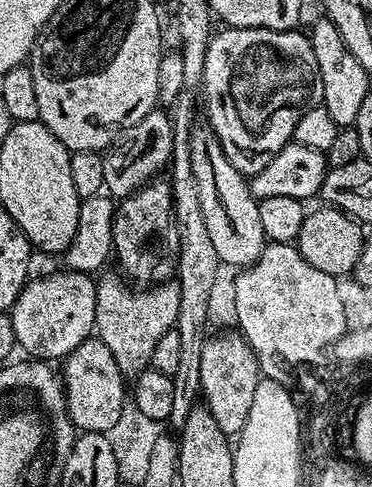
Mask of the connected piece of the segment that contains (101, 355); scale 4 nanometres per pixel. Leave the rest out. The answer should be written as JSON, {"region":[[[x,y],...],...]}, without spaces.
{"region":[[[88,338],[78,344],[65,358],[65,395],[67,411],[76,429],[83,432],[110,433],[121,417],[125,403],[123,384],[125,378],[119,372],[117,362],[113,362],[113,354],[109,354],[109,346],[98,338]]]}

